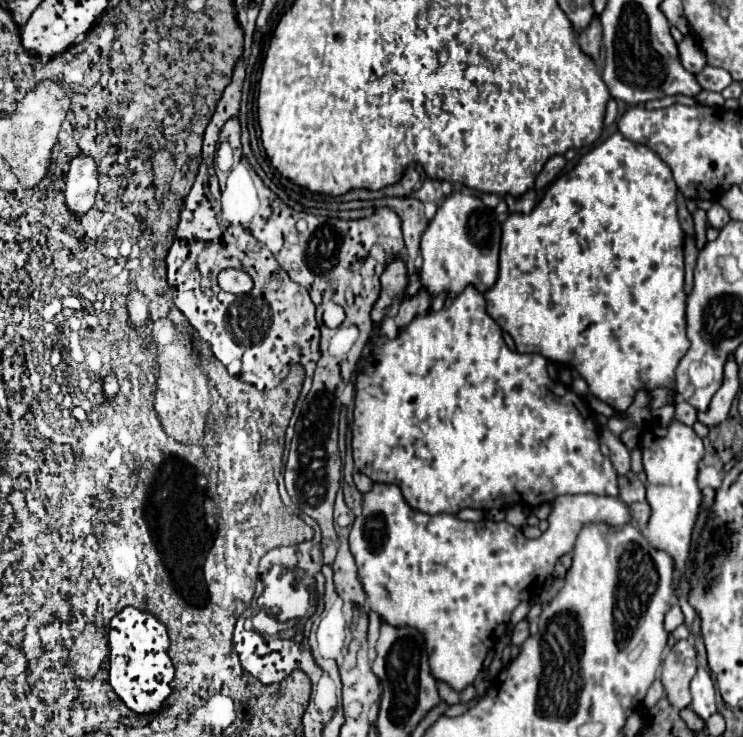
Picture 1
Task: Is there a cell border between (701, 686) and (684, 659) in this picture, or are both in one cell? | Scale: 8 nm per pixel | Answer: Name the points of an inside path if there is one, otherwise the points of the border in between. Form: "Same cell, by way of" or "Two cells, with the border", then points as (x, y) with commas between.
Two cells, with the border (689, 707), (692, 702), (692, 696), (690, 693), (690, 683), (693, 681), (693, 678), (697, 673), (698, 667)

